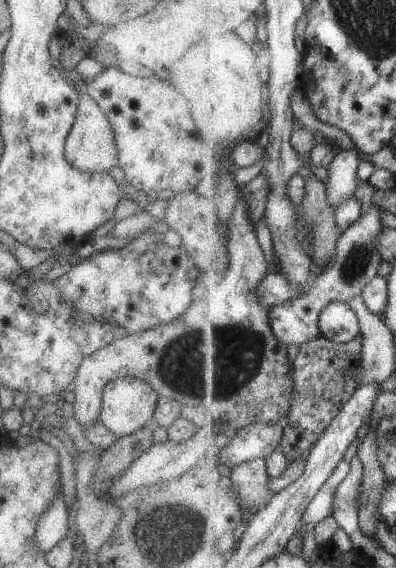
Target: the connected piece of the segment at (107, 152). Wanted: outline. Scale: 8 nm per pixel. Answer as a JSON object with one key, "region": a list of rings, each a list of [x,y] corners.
{"region":[[[72,69],[71,71],[65,71],[65,76],[69,80],[77,81],[79,94],[79,104],[77,104],[73,126],[71,126],[69,134],[65,137],[65,162],[68,162],[69,166],[73,166],[75,170],[90,173],[107,173],[110,168],[118,164],[118,152],[113,129],[101,108],[83,90],[85,84],[82,82],[83,77],[81,74]]]}

